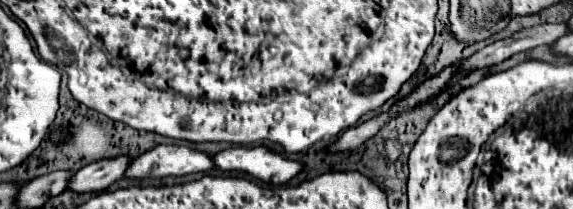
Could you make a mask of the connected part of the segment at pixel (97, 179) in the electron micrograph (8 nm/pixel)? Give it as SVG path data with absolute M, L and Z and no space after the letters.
M116 156L88 164L70 178L68 188L74 192L102 192L116 180L124 178L126 166L130 166L130 162L130 156Z

